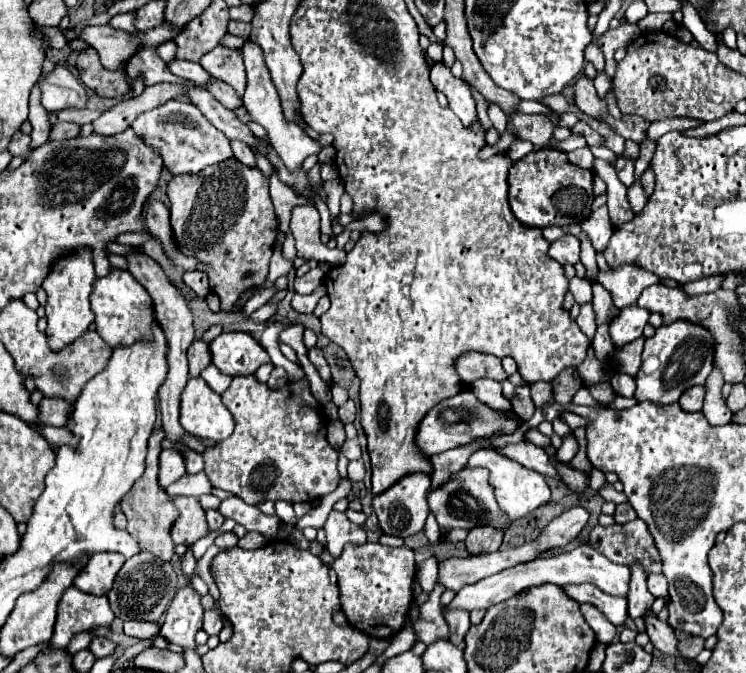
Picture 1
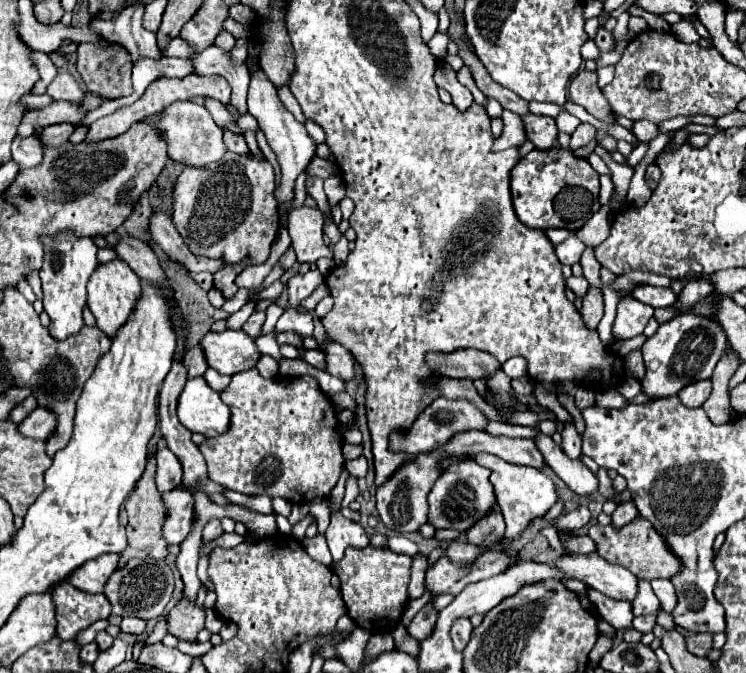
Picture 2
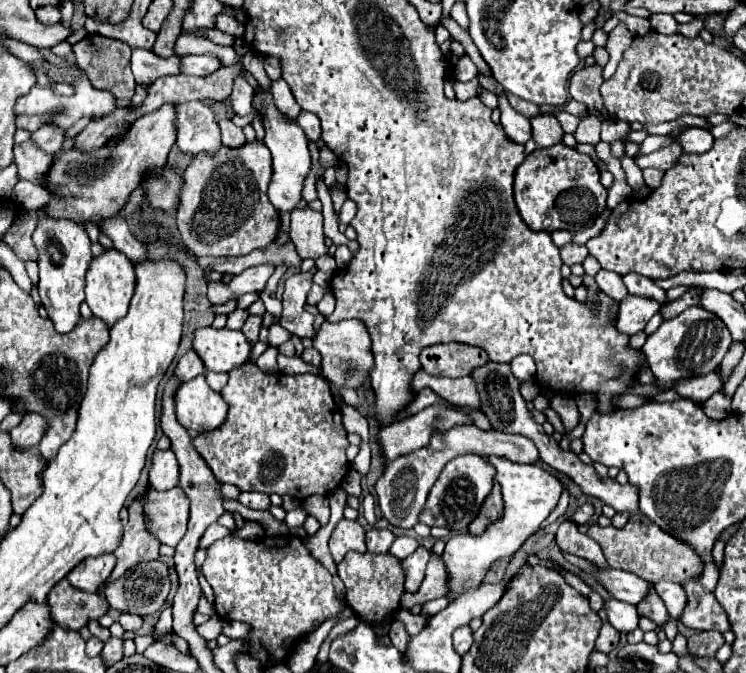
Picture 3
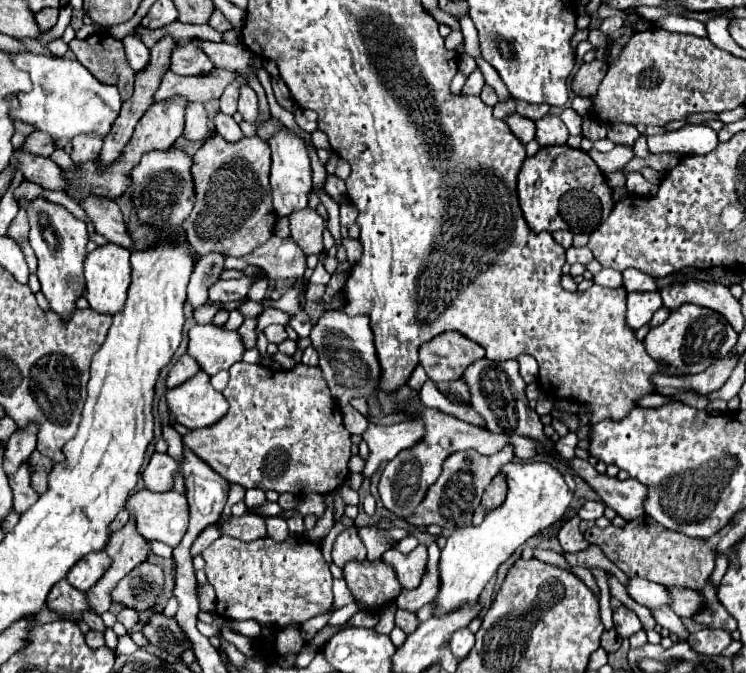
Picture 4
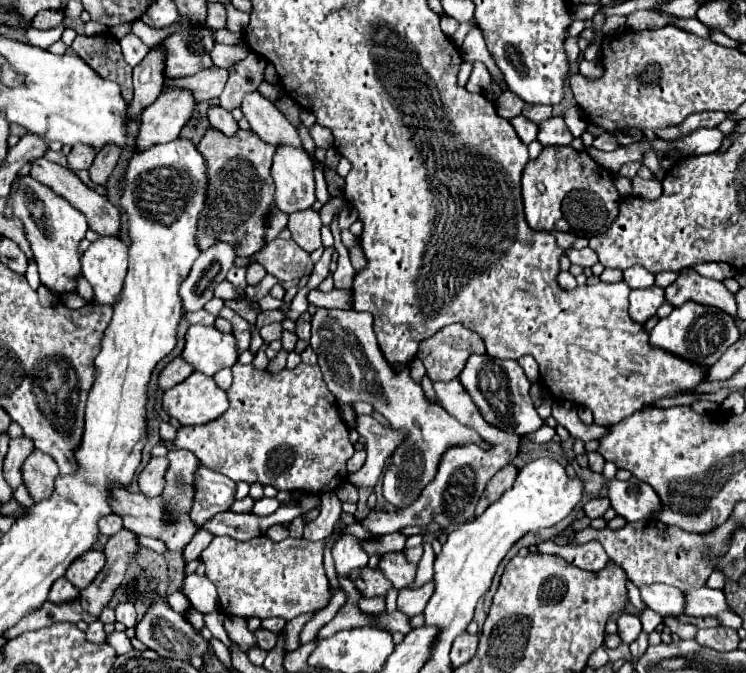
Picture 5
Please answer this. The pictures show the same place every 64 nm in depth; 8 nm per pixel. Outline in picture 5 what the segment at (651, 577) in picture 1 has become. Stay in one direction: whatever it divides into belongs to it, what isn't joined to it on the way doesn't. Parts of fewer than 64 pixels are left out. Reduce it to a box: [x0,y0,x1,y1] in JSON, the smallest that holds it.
[684,588,730,616]

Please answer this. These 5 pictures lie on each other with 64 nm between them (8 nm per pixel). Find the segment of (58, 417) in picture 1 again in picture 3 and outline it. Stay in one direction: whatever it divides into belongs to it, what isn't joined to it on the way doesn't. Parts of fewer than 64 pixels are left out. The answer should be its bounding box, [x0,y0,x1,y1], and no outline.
[10,412,48,448]

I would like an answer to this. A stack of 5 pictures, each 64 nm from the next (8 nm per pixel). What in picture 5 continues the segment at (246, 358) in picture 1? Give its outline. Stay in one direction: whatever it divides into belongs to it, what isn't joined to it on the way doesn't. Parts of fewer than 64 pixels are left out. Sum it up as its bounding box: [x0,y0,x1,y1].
[182,326,238,376]

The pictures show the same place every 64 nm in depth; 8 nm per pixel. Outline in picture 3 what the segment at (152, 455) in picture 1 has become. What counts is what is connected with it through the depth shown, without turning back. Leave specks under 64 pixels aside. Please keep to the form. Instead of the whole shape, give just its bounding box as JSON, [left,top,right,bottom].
[108,496,160,582]

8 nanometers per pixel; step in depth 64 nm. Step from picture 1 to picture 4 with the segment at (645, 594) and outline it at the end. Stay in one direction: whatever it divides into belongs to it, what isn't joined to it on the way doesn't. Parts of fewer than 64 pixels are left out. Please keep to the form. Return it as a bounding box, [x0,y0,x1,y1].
[652,606,688,638]

